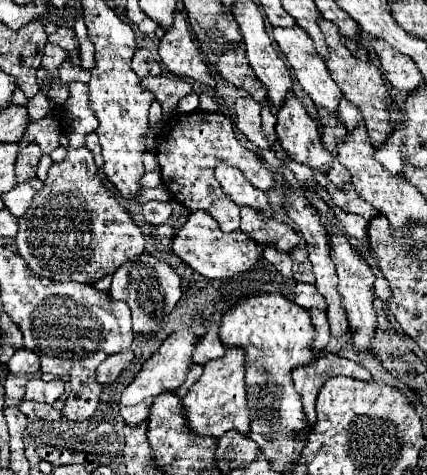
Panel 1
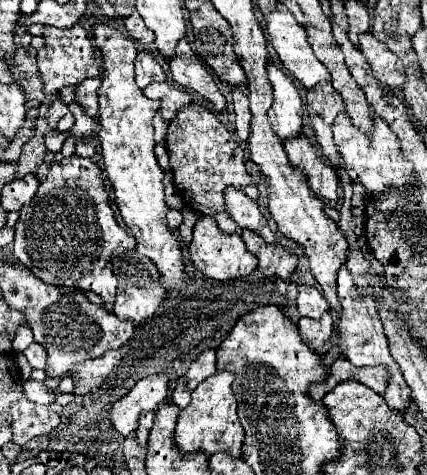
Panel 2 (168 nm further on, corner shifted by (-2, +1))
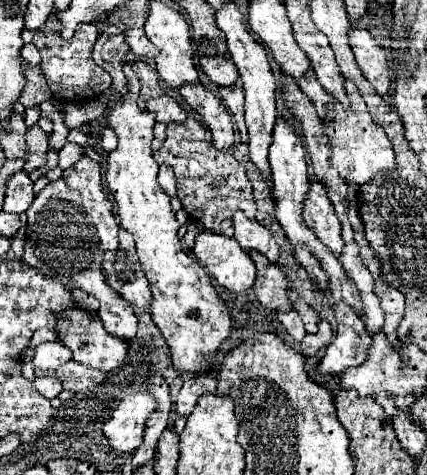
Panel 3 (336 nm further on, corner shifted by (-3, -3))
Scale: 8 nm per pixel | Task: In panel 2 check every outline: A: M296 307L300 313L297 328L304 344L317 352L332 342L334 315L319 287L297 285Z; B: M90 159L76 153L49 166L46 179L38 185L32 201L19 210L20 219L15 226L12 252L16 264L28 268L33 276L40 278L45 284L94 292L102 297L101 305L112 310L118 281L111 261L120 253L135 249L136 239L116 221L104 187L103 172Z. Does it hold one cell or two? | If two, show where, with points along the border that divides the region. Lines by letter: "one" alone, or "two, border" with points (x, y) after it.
A: two, border (329, 311), (326, 311), (318, 319), (306, 316), (301, 317)
B: one

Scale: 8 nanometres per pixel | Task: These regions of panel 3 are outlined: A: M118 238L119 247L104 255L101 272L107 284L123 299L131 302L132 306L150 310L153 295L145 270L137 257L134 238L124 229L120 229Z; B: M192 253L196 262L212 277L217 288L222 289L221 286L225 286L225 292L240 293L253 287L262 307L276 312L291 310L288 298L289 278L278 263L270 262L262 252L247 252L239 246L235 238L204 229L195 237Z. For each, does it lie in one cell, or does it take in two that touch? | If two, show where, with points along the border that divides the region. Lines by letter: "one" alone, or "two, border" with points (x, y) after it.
A: one
B: two, border (249, 252), (248, 256), (256, 267), (253, 286)

